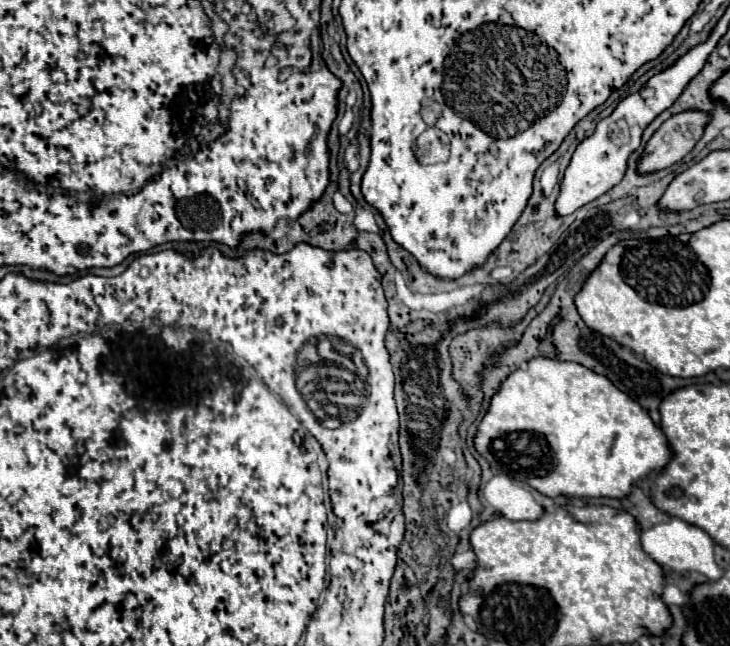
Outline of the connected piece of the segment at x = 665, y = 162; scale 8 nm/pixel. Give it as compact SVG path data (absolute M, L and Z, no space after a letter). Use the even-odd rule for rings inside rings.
M689 109L667 119L645 147L645 155L639 163L641 173L653 173L681 161L703 137L711 115L699 109Z

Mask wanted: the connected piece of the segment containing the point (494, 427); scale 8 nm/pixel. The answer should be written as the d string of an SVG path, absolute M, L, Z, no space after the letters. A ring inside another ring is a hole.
M549 357L529 359L527 369L515 369L499 385L485 417L477 425L473 445L477 453L489 461L493 471L523 481L547 497L573 495L619 499L629 493L635 481L651 475L651 471L659 471L671 457L667 439L663 439L663 433L639 403L619 391L607 377L579 363Z

